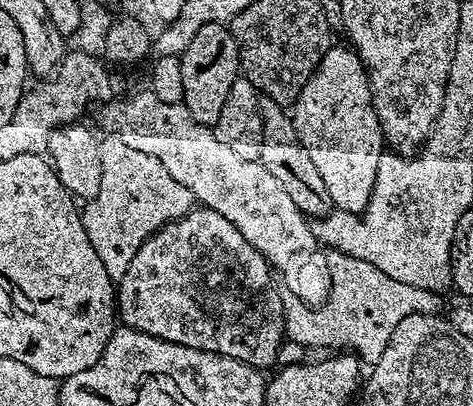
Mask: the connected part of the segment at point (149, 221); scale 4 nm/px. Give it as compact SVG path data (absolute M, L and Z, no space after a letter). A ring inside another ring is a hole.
M109 138L101 144L101 161L101 185L97 195L86 203L89 205L84 205L81 221L91 246L95 246L95 254L99 254L99 262L103 262L103 270L116 282L127 274L131 258L135 258L145 239L155 235L164 224L187 215L195 201L187 186L175 182L163 170L163 162L143 154L143 150L134 150L119 138Z

